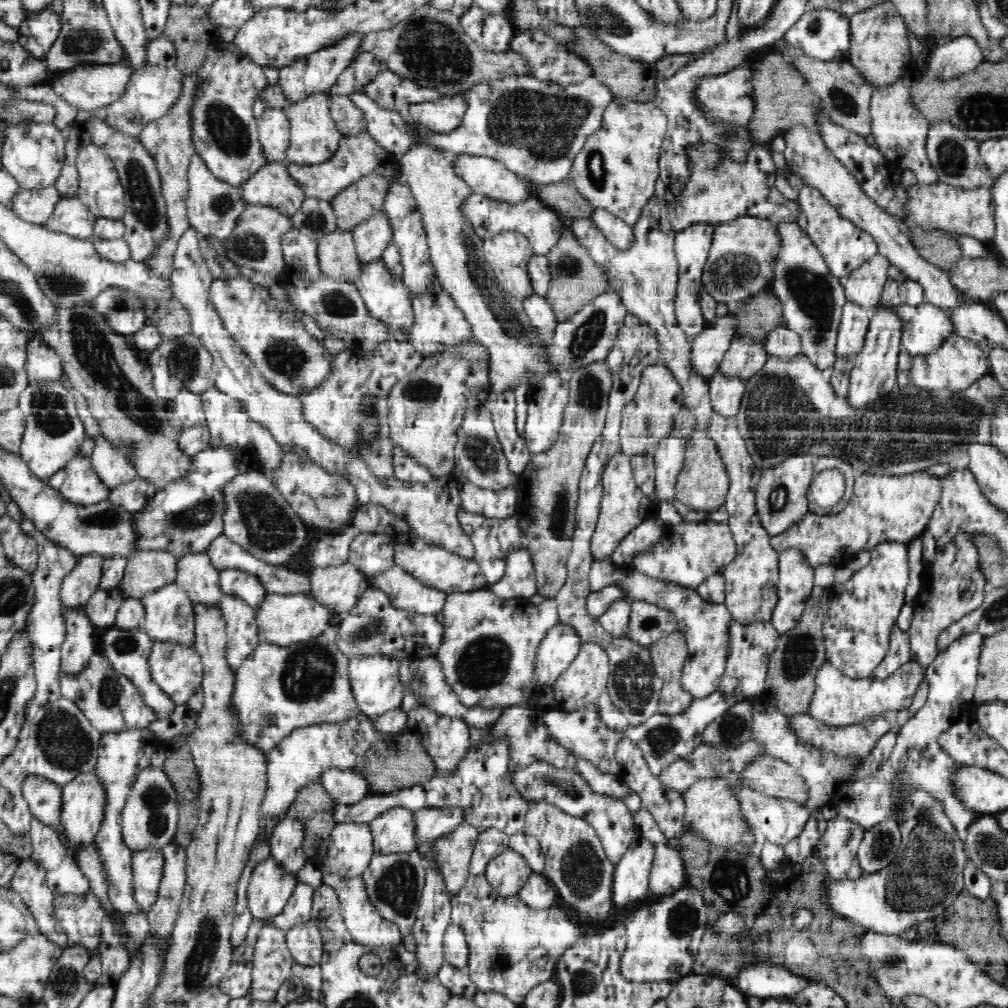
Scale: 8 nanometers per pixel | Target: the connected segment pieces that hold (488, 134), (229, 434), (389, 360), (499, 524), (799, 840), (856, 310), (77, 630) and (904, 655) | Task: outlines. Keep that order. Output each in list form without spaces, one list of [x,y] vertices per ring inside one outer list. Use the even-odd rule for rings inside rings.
[[[530,76],[503,77],[493,82],[479,82],[460,95],[466,103],[466,114],[459,121],[458,128],[448,133],[434,132],[433,129],[423,127],[417,120],[412,120],[409,114],[383,108],[372,96],[361,91],[351,93],[349,96],[354,106],[366,117],[368,132],[376,137],[377,143],[386,152],[393,153],[397,159],[400,159],[409,148],[418,145],[436,147],[444,151],[447,160],[453,161],[458,155],[487,156],[502,162],[506,169],[522,178],[530,177],[539,186],[568,179],[574,158],[582,150],[586,139],[601,127],[603,112],[614,99],[612,91],[594,76],[568,86],[548,83]]]
[[[212,387],[201,394],[201,402],[206,414],[206,422],[209,427],[210,445],[214,447],[238,447],[252,450],[262,463],[264,473],[269,477],[269,472],[279,464],[279,457],[286,448],[282,447],[273,438],[273,435],[260,424],[253,422],[238,402],[230,399],[218,388]]]
[[[409,341],[382,342],[372,349],[344,349],[333,357],[331,372],[318,386],[296,394],[303,408],[303,416],[326,439],[347,450],[356,442],[358,420],[362,418],[362,402],[368,394],[377,394],[379,400],[386,400],[390,388],[410,375],[423,362],[424,357]]]
[[[460,514],[461,527],[471,538],[475,548],[474,560],[489,584],[504,576],[508,554],[523,542],[522,522],[519,518],[488,519]]]
[[[810,810],[810,820],[806,822],[802,834],[793,838],[783,847],[785,860],[792,862],[792,864],[800,864],[800,862],[803,862],[813,854],[821,836],[817,828],[816,818],[821,811],[816,810],[816,812],[812,812]]]
[[[846,301],[838,326],[837,357],[856,358],[864,344],[864,337],[871,319],[871,310]]]
[[[63,610],[66,637],[61,645],[61,669],[64,673],[79,673],[84,670],[87,660],[94,654],[97,645],[94,642],[94,625],[81,610]]]
[[[895,625],[890,635],[889,650],[886,652],[884,660],[873,670],[872,677],[878,680],[888,678],[910,661],[911,645],[909,633],[902,631],[898,625]]]

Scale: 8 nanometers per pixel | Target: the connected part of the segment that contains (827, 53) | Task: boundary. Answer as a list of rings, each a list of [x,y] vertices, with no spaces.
[[[807,11],[800,16],[800,19],[782,37],[784,37],[789,44],[802,49],[806,56],[824,62],[839,63],[847,60],[847,54],[850,48],[850,30],[850,20],[844,15],[839,15],[838,12]]]

